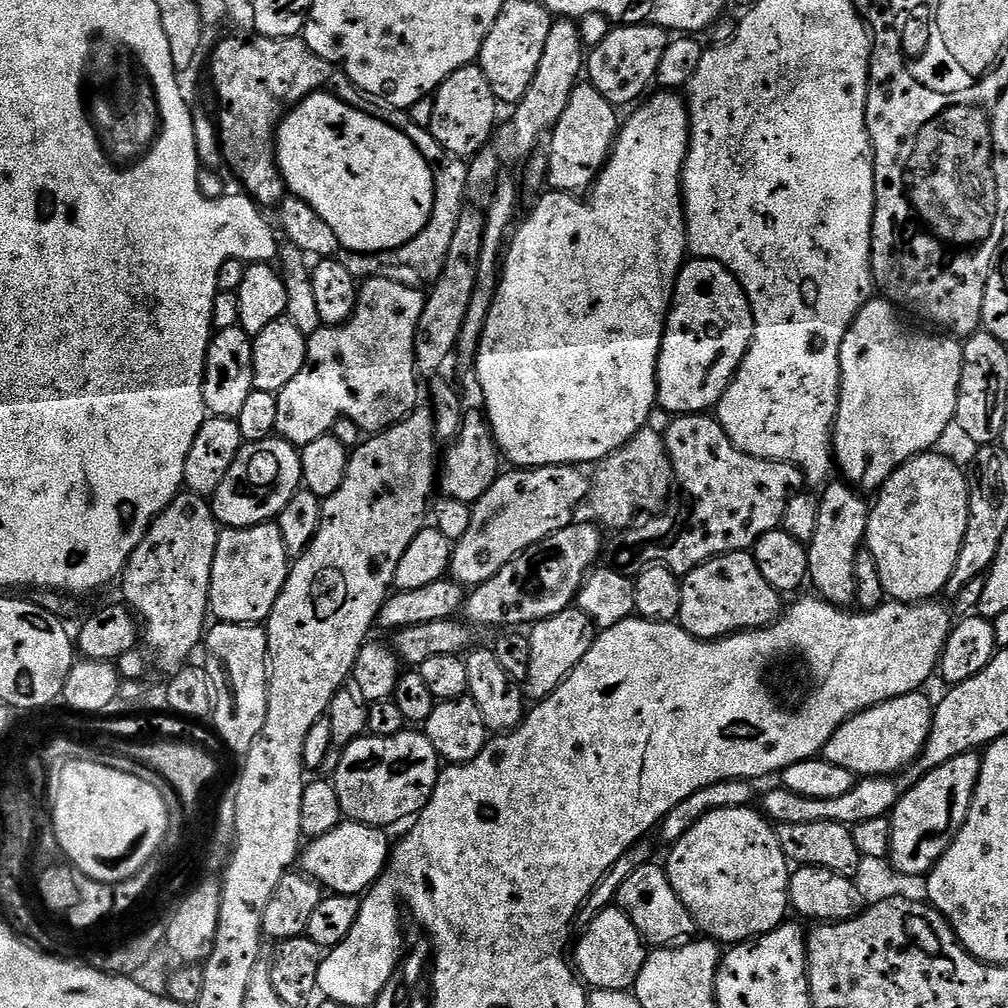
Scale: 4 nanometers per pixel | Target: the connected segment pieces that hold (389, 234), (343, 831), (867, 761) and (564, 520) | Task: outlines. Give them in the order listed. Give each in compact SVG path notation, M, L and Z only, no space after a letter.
M321 90L315 92L313 96L307 96L280 121L280 127L276 129L276 161L281 174L284 175L285 189L295 199L306 201L320 215L322 222L326 222L326 226L330 226L330 230L334 230L334 234L340 240L341 249L347 250L349 253L395 253L397 248L407 248L412 240L423 234L424 227L432 221L432 211L436 206L436 179L432 173L432 165L426 162L426 158L422 158L422 154L414 146L414 142L410 142L410 138L406 138L406 134L402 134L394 126L366 114L360 108L342 102L331 91Z
M342 822L330 834L309 839L302 852L303 871L321 889L338 896L360 896L384 875L390 859L390 843L383 827Z
M917 690L899 696L893 700L887 700L881 704L875 704L873 708L867 708L851 716L826 742L822 753L823 759L829 760L834 766L842 766L842 770L850 770L858 778L865 776L896 776L904 771L909 764L913 764L924 749L924 743L928 741L928 735L932 732L933 701L924 697L923 691Z
M555 464L549 468L508 471L476 501L466 538L455 541L450 576L458 584L475 586L494 578L502 566L573 523L580 503L590 496L589 477L584 477L576 466Z

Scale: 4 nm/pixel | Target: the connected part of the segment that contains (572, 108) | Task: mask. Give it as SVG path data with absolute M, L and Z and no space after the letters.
M587 82L577 84L572 92L566 110L562 110L562 118L556 127L551 129L548 149L548 175L546 184L549 189L569 194L580 194L595 185L597 176L604 171L608 156L612 153L612 145L618 135L617 109L594 86Z

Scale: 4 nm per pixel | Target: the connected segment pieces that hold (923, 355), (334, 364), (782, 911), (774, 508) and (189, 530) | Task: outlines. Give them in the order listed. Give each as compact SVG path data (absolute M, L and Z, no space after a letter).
M873 298L864 305L863 311L856 316L854 322L844 341L840 351L840 405L836 411L836 426L832 434L832 446L834 449L834 460L844 471L843 479L851 484L853 488L861 493L879 493L884 483L888 481L901 464L907 464L909 460L916 456L922 456L925 452L935 449L936 443L944 436L944 431L953 427L956 418L956 403L958 402L958 386L962 378L962 362L964 361L964 346L959 339L947 334L932 334L927 336L924 332L915 332L912 328L907 328L900 321L901 313L893 305L883 298Z
M391 275L365 279L358 288L356 313L352 319L345 324L317 327L317 332L308 336L306 362L302 370L298 370L290 386L278 393L276 436L279 439L302 449L310 446L310 442L329 435L341 418L350 418L365 433L375 434L402 423L416 411L421 400L420 388L416 385L418 373L414 338L426 296L423 291L420 293L408 284Z
M755 807L723 808L706 814L681 840L671 845L666 863L670 886L682 898L682 906L690 910L697 929L707 939L724 946L743 944L745 940L774 930L790 912L788 882L790 861L785 856L777 829Z
M680 414L663 433L664 445L672 462L672 475L678 492L684 495L684 505L676 512L669 526L660 518L652 518L645 528L633 527L623 533L624 541L613 554L611 563L615 571L639 574L645 568L669 568L678 578L683 578L698 566L727 552L747 552L755 548L762 534L772 532L784 523L786 508L793 498L805 487L804 473L792 464L777 460L763 460L736 448L734 442L722 430L719 420L708 414Z
M187 490L181 491L179 496L175 496L171 502L166 506L166 510L160 513L159 516L153 520L152 525L148 527L148 532L142 538L142 542L134 550L134 554L128 559L128 565L124 567L122 573L122 581L124 580L124 597L123 603L131 608L133 613L138 617L139 623L142 625L142 640L146 645L148 643L147 651L153 652L156 655L156 660L165 668L168 674L171 674L187 665L188 660L192 656L192 651L196 647L201 647L202 641L206 636L206 625L210 620L210 609L208 606L208 599L210 598L210 578L212 577L212 567L214 566L214 554L218 546L218 538L220 537L222 528L218 523L216 515L212 512L212 505L205 497L194 494Z

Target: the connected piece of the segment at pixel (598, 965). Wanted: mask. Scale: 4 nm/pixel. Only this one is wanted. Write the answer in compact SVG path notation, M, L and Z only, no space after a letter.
M619 906L602 910L583 931L576 944L576 960L574 959L574 968L581 981L589 989L598 992L627 992L635 989L636 979L638 974L642 974L649 949L627 912Z

